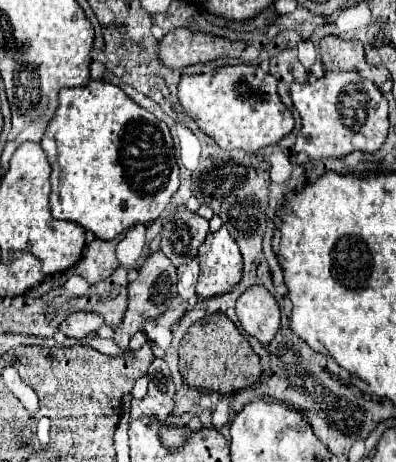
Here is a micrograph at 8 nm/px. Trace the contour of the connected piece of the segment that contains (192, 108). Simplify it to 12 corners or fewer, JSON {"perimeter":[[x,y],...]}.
{"perimeter":[[258,66],[182,76],[184,112],[224,150],[280,142],[294,118]]}

